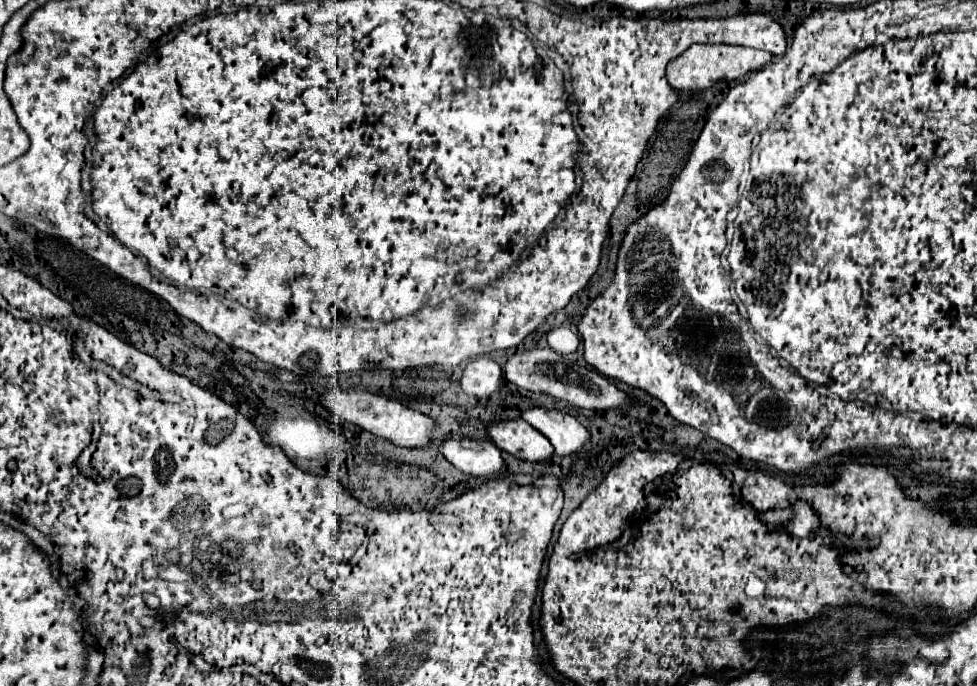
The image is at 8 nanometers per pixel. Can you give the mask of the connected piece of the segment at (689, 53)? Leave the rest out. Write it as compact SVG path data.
M692 45L690 49L684 51L682 57L674 59L668 65L666 77L674 89L708 89L720 79L734 81L748 75L750 71L762 69L766 63L772 61L772 57L774 55L770 55L768 51L740 47L740 45Z

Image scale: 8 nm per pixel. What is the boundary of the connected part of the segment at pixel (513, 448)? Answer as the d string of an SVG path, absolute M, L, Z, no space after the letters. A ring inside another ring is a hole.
M524 419L490 423L488 433L498 449L508 451L522 461L536 463L554 457L550 441L538 429L530 427L530 423L526 423Z

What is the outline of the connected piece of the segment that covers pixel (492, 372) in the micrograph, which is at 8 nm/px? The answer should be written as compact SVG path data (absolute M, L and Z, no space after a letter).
M492 359L470 361L460 379L462 391L478 399L492 397L502 387L502 383L504 383L502 367Z

